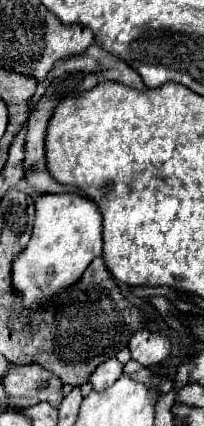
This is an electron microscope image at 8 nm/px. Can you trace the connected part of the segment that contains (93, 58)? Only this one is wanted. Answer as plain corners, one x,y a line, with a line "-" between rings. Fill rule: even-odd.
96,43
90,45
90,49
86,49
82,55
74,55
74,57
66,57
62,61
58,61
52,71
48,73
46,81
38,83
36,87
36,93
32,95
32,99
28,101
28,111
34,109
36,101
46,93
46,87
62,73
66,71
94,71
94,73
100,73
104,75
104,79
108,81
120,81
122,85
130,85
130,87
136,87
136,89
146,89
146,85
142,83
142,79
138,77
138,73
128,67
124,61
118,61
114,55
102,51

